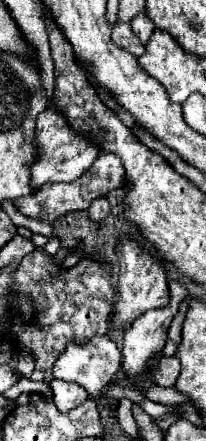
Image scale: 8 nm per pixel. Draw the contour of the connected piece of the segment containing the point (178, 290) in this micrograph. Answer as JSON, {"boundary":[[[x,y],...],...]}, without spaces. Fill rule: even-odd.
{"boundary":[[[170,282],[170,302],[164,308],[156,308],[152,312],[144,312],[144,316],[140,316],[126,332],[124,332],[124,348],[122,348],[122,368],[126,376],[140,376],[146,370],[150,370],[150,362],[152,362],[152,354],[162,350],[164,338],[168,334],[170,322],[178,312],[180,302],[184,302],[188,296],[186,288],[180,282]]]}

